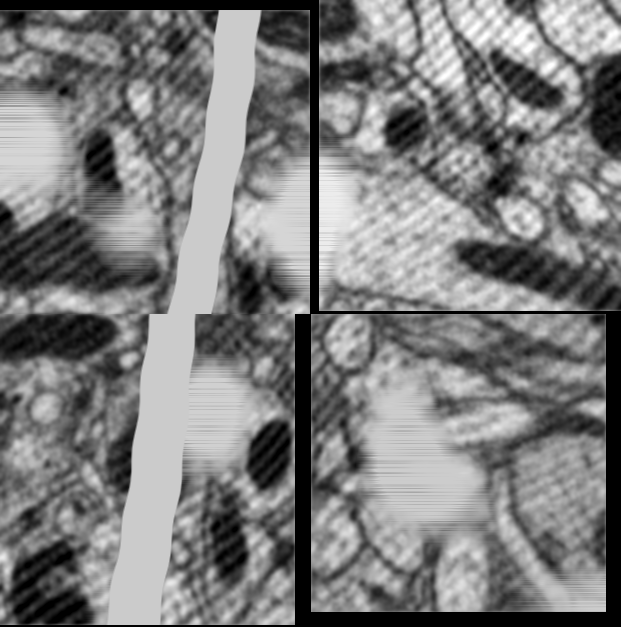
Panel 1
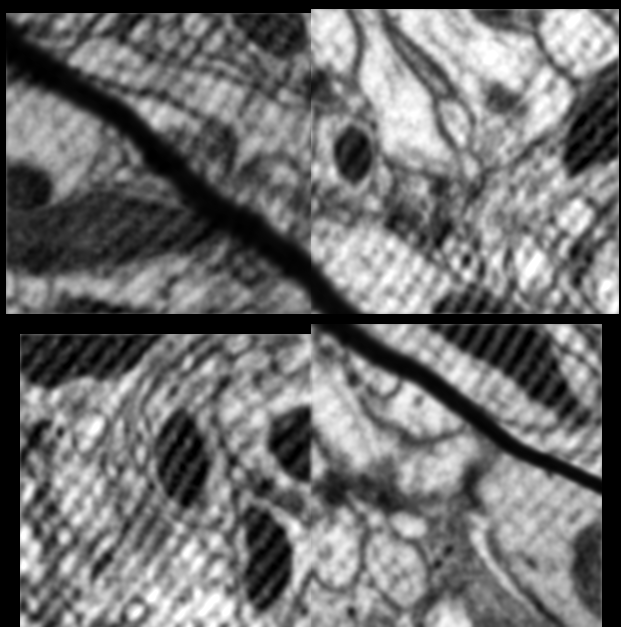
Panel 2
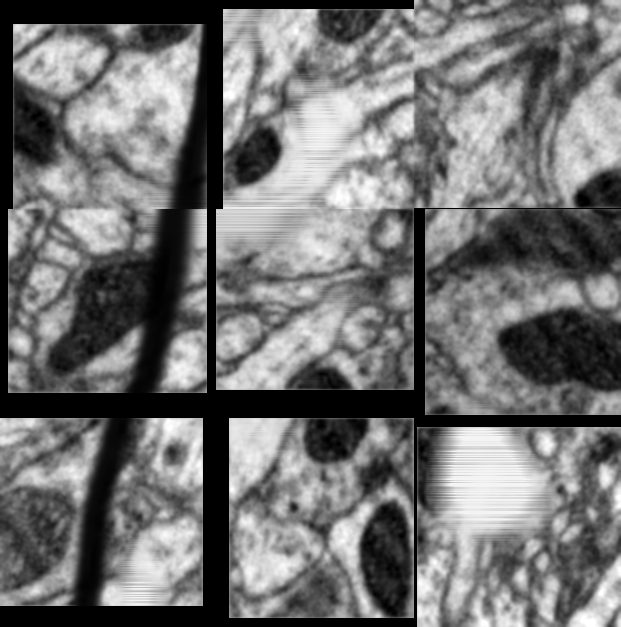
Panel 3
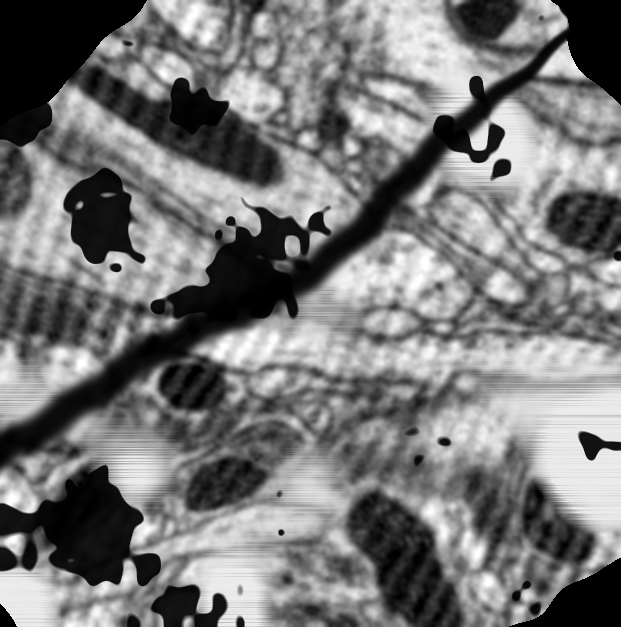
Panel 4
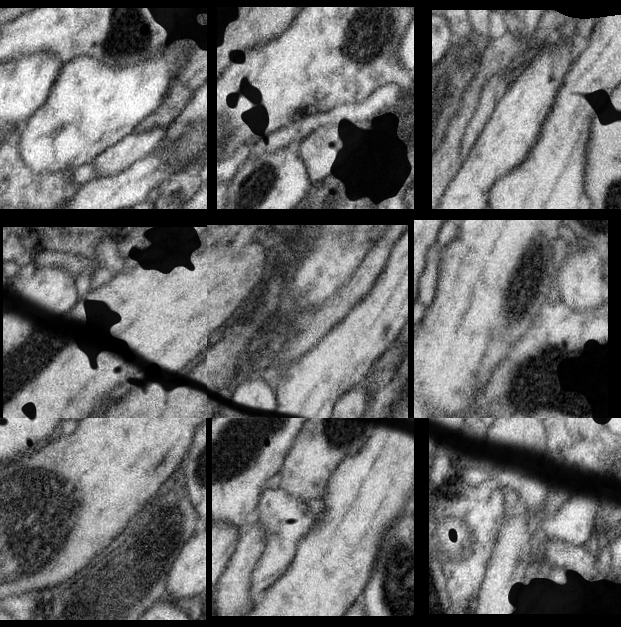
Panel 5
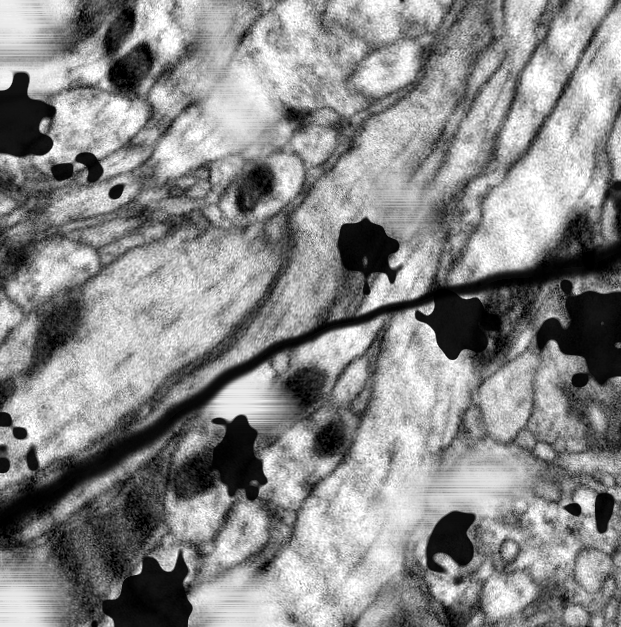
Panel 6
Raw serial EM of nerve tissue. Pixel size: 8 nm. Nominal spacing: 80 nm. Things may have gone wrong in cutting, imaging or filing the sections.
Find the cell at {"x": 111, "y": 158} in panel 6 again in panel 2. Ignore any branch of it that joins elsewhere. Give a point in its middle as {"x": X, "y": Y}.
{"x": 453, "y": 118}

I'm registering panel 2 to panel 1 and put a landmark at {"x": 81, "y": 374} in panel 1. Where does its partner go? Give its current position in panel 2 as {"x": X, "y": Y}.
{"x": 122, "y": 386}

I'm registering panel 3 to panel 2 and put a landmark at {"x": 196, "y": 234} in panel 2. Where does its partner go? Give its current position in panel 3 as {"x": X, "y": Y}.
{"x": 472, "y": 260}

